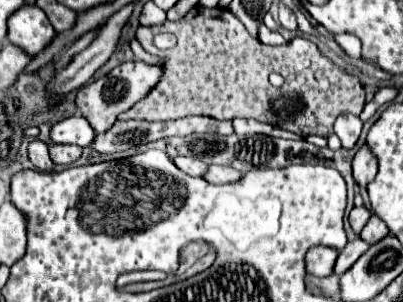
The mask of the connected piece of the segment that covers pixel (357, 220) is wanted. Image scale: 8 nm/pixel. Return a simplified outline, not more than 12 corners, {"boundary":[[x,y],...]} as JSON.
{"boundary":[[354,207],[348,221],[356,235],[364,229],[372,213]]}

